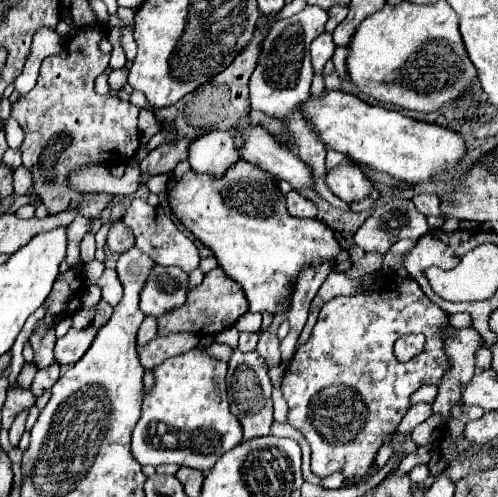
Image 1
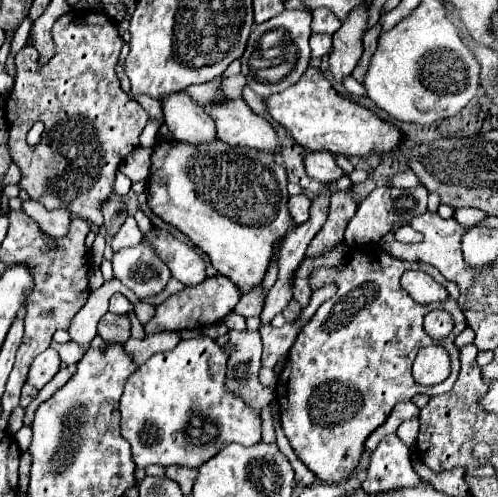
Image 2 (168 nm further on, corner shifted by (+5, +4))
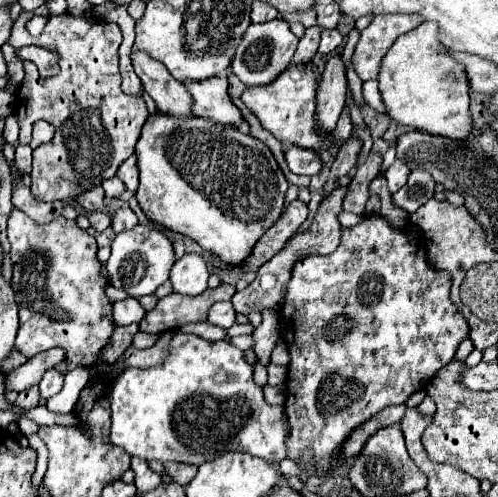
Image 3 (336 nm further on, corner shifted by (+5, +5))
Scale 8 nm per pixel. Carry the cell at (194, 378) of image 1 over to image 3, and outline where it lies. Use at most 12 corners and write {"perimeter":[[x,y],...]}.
{"perimeter":[[177,333],[111,387],[111,443],[201,465],[287,457],[245,353]]}

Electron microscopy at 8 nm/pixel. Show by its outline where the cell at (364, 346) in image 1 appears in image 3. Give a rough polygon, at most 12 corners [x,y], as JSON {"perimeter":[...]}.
{"perimeter":[[381,215],[291,269],[289,459],[429,385],[465,317]]}

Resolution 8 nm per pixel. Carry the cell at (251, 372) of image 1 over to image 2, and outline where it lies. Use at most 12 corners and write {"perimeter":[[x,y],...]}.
{"perimeter":[[229,330],[225,390],[261,412],[261,334]]}

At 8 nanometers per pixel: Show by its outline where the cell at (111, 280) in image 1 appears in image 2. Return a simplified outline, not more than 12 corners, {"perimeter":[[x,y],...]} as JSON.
{"perimeter":[[113,294],[109,312],[127,314],[133,304],[123,294]]}

